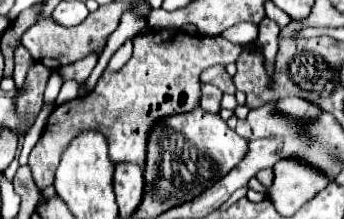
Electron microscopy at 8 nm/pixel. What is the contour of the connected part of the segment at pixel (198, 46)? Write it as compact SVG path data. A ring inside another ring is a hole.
M179 29L177 31L153 31L153 33L145 33L141 37L135 37L133 55L125 63L123 69L105 71L101 75L97 87L93 89L93 93L73 99L71 109L69 109L69 103L57 105L53 109L53 113L49 115L49 121L47 121L43 135L39 137L37 145L31 149L31 155L29 155L29 167L33 171L33 179L35 179L35 185L39 187L39 191L43 191L47 185L53 185L57 165L61 161L61 155L69 147L69 143L79 133L91 131L91 129L105 135L107 145L109 145L109 157L111 157L113 163L137 163L137 165L145 167L147 139L149 139L153 127L169 115L193 111L199 105L199 99L201 99L201 83L199 83L201 71L205 71L207 67L213 67L213 65L225 67L229 63L235 63L245 49L247 49L245 45L235 45L235 43L223 39L221 35L217 35L217 37L209 37L209 35L191 37L191 35L181 33Z

